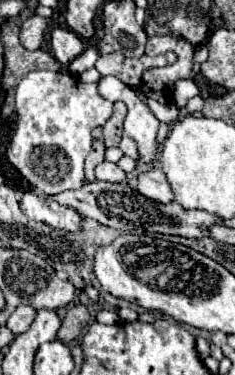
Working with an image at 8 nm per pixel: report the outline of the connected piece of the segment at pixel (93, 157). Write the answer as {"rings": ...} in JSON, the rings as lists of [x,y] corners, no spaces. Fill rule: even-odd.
{"rings":[[[96,126],[92,130],[92,150],[86,156],[86,180],[94,180],[94,166],[104,160],[104,142],[102,142],[102,130]]]}

